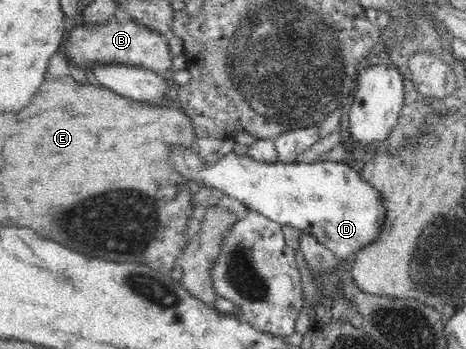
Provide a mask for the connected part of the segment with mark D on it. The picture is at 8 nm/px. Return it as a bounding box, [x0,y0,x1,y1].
[169,146,387,261]

